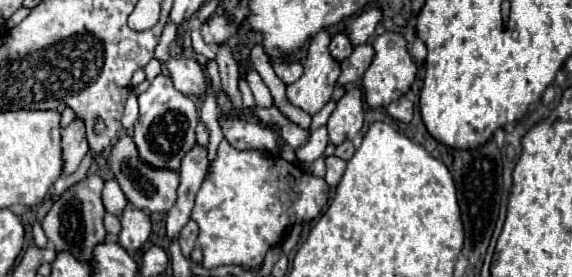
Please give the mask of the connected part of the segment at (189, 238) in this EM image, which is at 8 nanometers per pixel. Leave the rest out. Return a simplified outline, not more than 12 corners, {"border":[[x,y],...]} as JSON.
{"border":[[195,220],[183,226],[179,232],[183,256],[189,258],[195,246],[197,222]]}

